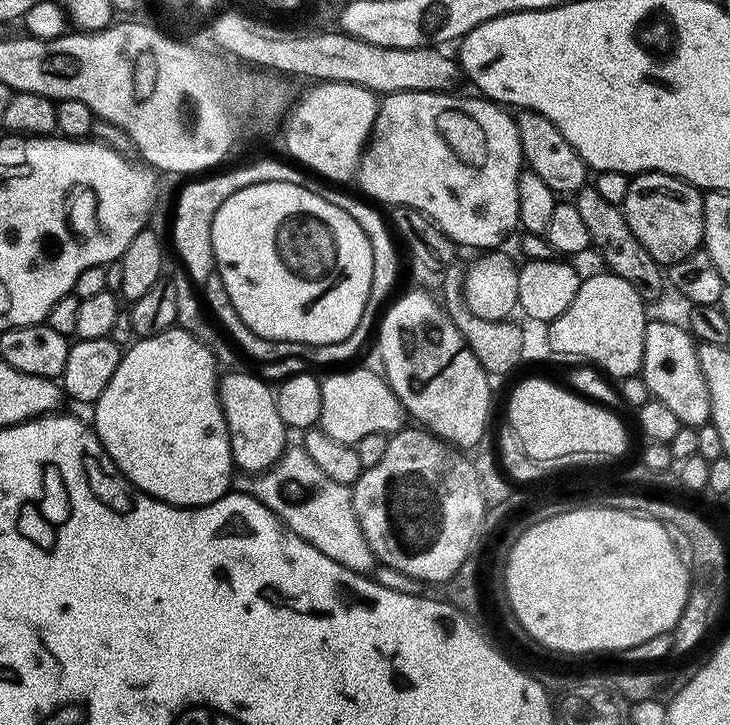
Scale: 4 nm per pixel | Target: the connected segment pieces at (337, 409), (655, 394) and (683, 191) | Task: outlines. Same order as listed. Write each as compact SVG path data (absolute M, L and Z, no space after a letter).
M356 368L353 372L336 370L333 376L320 380L321 414L318 427L330 438L346 442L353 446L367 436L395 434L405 427L406 413L400 399L392 393L392 387L379 371L371 372L368 368Z
M649 319L644 331L644 353L642 354L642 366L639 375L644 377L648 387L649 397L663 404L673 412L685 429L695 430L712 419L710 410L710 390L706 386L706 378L702 378L702 366L698 366L698 354L696 353L697 341L687 327L679 328L668 320Z
M642 172L629 179L622 207L630 230L634 230L634 238L638 238L642 246L646 246L646 250L656 259L657 264L667 266L694 254L703 245L704 197L705 193L701 189L686 183L685 180L679 180L677 176L665 172Z

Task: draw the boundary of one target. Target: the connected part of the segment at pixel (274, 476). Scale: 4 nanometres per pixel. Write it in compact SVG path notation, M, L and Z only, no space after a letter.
M288 446L268 471L253 475L251 480L251 495L265 504L291 532L322 550L326 558L334 558L334 562L361 574L373 567L372 551L354 514L351 487L326 478L303 446Z

